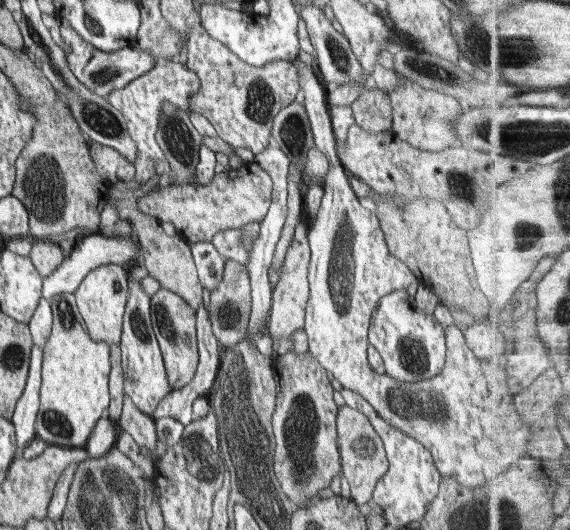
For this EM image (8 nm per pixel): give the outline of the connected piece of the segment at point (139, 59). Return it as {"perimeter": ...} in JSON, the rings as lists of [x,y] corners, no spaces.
{"perimeter":[[[67,21],[60,22],[58,42],[67,58],[70,70],[75,74],[81,85],[85,85],[91,93],[107,99],[108,95],[117,89],[126,87],[130,81],[151,71],[156,64],[162,63],[151,55],[150,51],[142,50],[137,45],[127,46],[117,51],[101,51],[84,41]]]}

